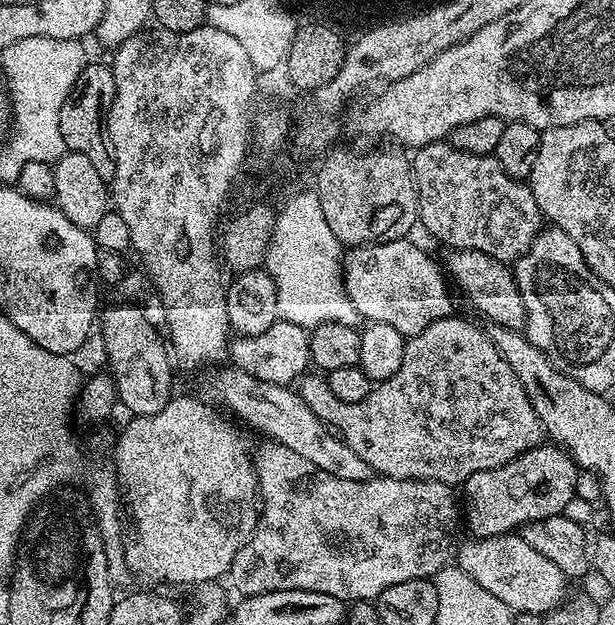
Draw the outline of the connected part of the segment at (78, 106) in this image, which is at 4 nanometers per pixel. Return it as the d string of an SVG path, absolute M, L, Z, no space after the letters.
M89 63L77 75L77 83L73 91L65 99L61 107L61 139L65 139L68 150L85 155L97 167L101 179L110 182L115 175L115 158L109 148L105 136L105 111L111 108L115 98L115 80L110 64L95 65Z

